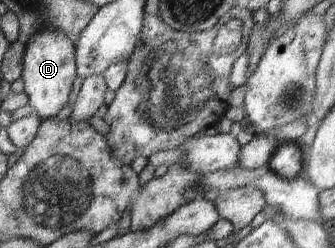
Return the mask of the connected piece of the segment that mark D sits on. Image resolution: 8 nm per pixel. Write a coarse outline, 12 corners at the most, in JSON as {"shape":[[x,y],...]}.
{"shape":[[44,28],[25,44],[22,79],[42,119],[65,108],[75,46]]}

